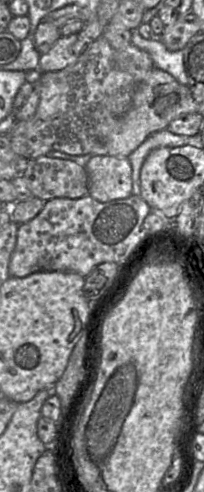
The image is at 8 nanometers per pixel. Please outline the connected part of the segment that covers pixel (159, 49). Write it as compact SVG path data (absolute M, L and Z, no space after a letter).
M131 30L131 43L149 54L155 68L166 71L179 83L188 86L182 50L170 51L160 39L145 39L137 30Z

